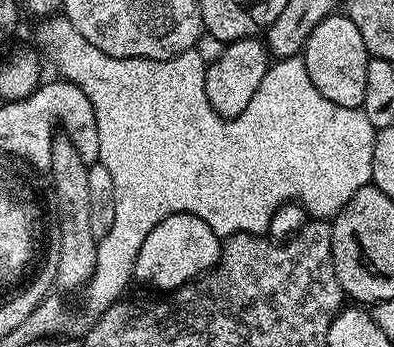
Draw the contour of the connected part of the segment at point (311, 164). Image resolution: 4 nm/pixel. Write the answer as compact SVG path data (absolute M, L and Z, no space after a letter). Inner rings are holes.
M49 17L44 22L45 24L41 27L41 43L49 50L49 55L53 58L54 65L57 66L56 74L69 83L79 85L79 89L83 89L83 93L87 93L87 101L91 101L91 105L95 109L95 125L99 129L99 161L107 169L107 173L111 173L111 181L115 185L115 225L107 231L102 239L98 239L95 269L83 288L83 293L86 293L85 307L87 310L93 311L94 316L104 313L110 305L118 302L126 294L124 291L128 289L129 283L134 282L135 257L139 257L139 249L143 249L143 241L147 241L147 233L151 233L151 229L155 229L155 225L159 225L159 221L171 217L175 213L187 213L207 221L207 225L211 225L214 233L222 237L231 235L264 236L269 222L273 219L273 214L284 203L289 203L292 199L297 203L302 203L313 214L310 216L314 220L329 221L343 209L343 205L347 205L347 201L351 201L351 197L355 197L355 193L359 193L359 189L370 186L375 128L371 125L371 121L367 121L364 111L356 107L344 107L327 101L327 97L323 97L323 93L319 93L319 89L315 89L315 85L307 73L304 58L276 60L263 77L259 89L255 89L255 97L251 97L251 105L247 105L247 109L243 109L243 113L239 113L239 117L222 119L219 113L215 113L211 101L207 101L207 89L205 88L207 64L205 59L199 57L199 53L195 49L179 53L173 59L120 59L103 53L103 49L95 49L95 45L91 45L91 41L87 41L87 37L83 37L83 33L79 33L79 29L75 29L75 25L71 25L71 21L67 18ZM207 187L209 189L211 187L225 189L227 197L207 197L209 195Z

